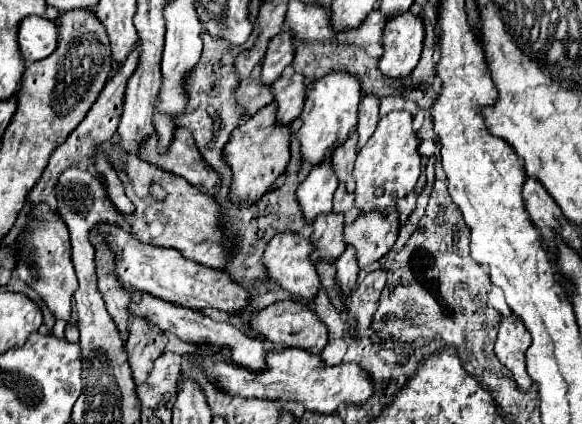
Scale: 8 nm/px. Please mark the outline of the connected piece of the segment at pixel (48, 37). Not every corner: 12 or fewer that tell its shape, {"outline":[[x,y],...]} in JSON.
{"outline":[[26,16],[18,44],[26,64],[50,56],[58,44],[56,24]]}

